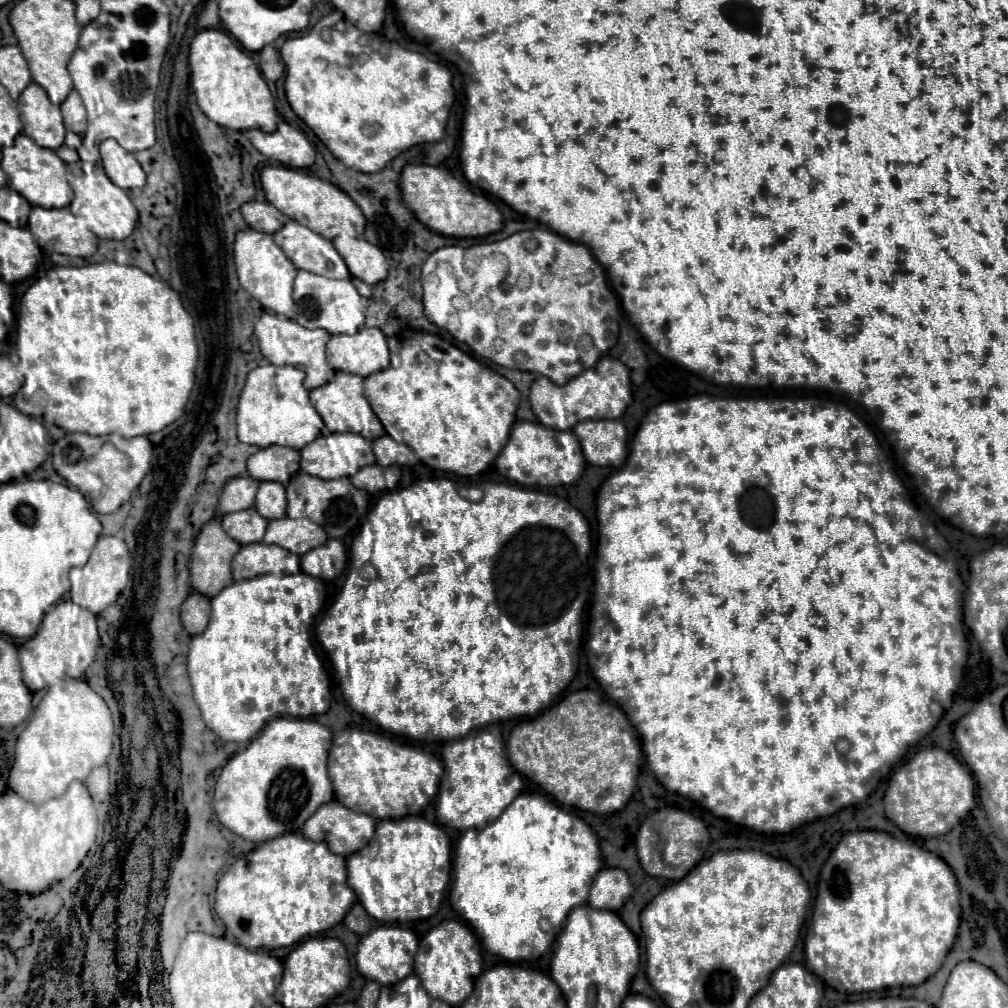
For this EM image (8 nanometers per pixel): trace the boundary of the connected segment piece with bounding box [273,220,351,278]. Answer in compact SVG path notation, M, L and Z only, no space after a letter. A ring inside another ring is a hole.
M289 220L279 232L275 232L273 240L299 270L307 270L327 278L351 278L333 242L325 240L323 236L295 220Z

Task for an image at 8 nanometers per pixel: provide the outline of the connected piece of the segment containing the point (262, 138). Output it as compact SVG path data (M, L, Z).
M281 122L273 134L261 130L249 130L251 144L269 160L281 162L291 168L309 168L315 162L315 150L307 142L305 134L287 122Z

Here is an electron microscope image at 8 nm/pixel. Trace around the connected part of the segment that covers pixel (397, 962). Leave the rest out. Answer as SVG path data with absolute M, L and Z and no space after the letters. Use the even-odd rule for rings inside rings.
M379 926L365 934L357 946L357 970L367 978L381 984L397 984L413 972L413 960L419 938L415 932L399 926Z

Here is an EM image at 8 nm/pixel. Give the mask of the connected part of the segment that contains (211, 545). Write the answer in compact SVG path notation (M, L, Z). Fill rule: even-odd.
M213 518L209 524L205 524L205 528L199 532L199 536L195 540L193 554L191 554L191 586L193 586L193 590L199 594L205 594L207 598L213 598L213 596L217 596L217 592L221 592L223 588L233 584L231 560L239 552L239 548L241 548L241 544L237 544L233 538L229 538L223 532L219 518Z

